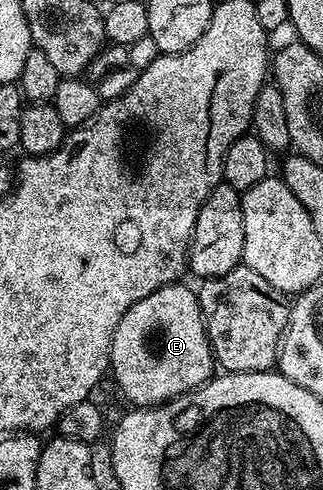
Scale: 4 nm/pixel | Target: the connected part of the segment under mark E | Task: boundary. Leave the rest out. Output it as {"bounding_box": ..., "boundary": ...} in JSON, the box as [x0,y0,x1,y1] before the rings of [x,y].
{"bounding_box":[110,284,216,406],"boundary":[[[183,284],[166,285],[153,291],[153,295],[145,295],[145,299],[133,303],[133,307],[125,311],[113,335],[110,372],[113,377],[115,373],[115,381],[119,384],[120,391],[132,401],[130,403],[132,406],[161,405],[172,397],[180,397],[190,389],[199,388],[213,376],[213,370],[216,368],[215,355],[211,351],[211,344],[205,331],[199,298],[194,288],[190,289]]]}

